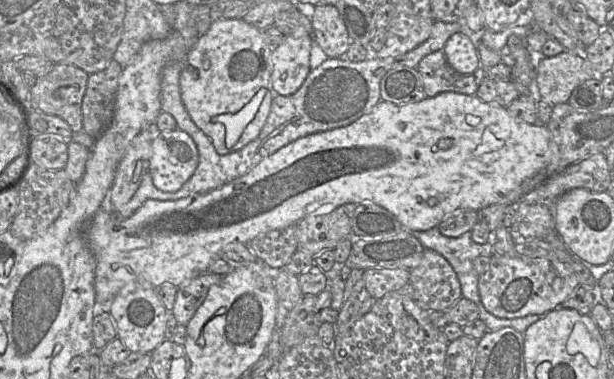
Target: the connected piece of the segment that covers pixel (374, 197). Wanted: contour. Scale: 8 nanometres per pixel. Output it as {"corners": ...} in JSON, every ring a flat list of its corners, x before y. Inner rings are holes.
{"corners":[[442,92,434,97,407,104,394,104,380,100,368,113,362,115,349,125,316,132,298,138,283,146,273,154,262,159,254,168,245,175,238,177,223,186,206,193,197,193,177,200,148,199,130,217,121,218,116,212,107,212,99,209,89,222,85,237,96,258,95,269,95,299,99,308,106,308,116,296,126,296,138,288,157,288,162,284,171,283,176,287,184,285,191,279,206,273,209,265,220,257,221,250,231,243,247,244,256,237,269,231,282,229,290,225,297,225,304,217,315,211,320,206,332,204,342,206,347,203,359,204,362,201,371,201,389,211,402,225,403,229,411,232,426,231,437,228,439,223,450,214,462,210,479,211,484,207,498,203,518,203,522,197,521,185,526,180,543,170,555,154,556,144,546,126,530,125,521,120,514,119,506,107,489,104,480,100,476,95,467,95,455,92],[472,114,478,118,478,124,471,126,466,123,465,116],[443,138,451,138,452,145,447,149,439,149,438,142],[436,198,437,203,429,206,427,201]]}

